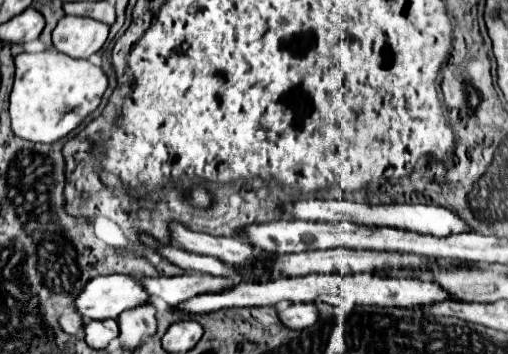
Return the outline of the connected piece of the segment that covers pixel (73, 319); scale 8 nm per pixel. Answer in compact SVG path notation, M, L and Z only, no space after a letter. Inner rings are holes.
M77 311L63 313L61 319L59 319L59 323L61 323L61 329L63 329L65 333L69 333L69 335L81 333L81 329L83 329L83 325L85 325L85 321L81 319L81 315L77 315Z

